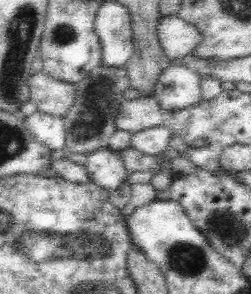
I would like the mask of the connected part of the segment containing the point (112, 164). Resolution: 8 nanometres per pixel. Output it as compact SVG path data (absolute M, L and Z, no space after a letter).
M104 147L87 155L86 169L93 183L104 189L115 190L127 176L121 152Z

